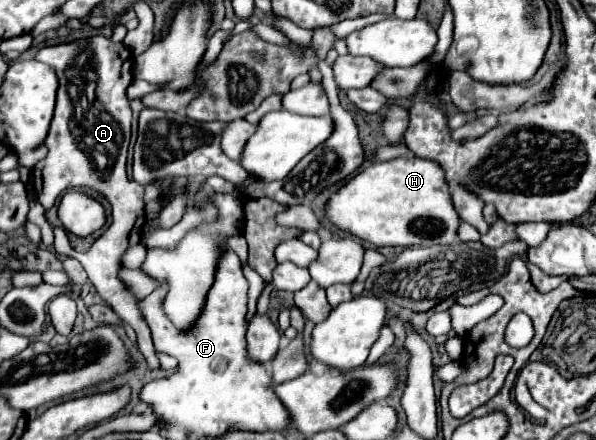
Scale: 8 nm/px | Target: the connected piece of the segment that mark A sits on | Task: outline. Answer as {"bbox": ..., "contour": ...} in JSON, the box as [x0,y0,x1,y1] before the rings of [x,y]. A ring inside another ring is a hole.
{"bbox":[32,35,159,369],"contour":[[[97,35],[73,43],[63,43],[55,47],[43,47],[37,57],[51,65],[59,77],[57,105],[51,121],[45,146],[48,154],[41,163],[33,167],[32,186],[37,201],[51,209],[57,203],[57,197],[69,189],[85,187],[87,191],[97,191],[113,207],[113,223],[95,239],[93,247],[87,253],[77,253],[67,239],[63,227],[55,227],[55,251],[65,257],[77,259],[97,293],[113,307],[113,311],[133,327],[137,333],[139,351],[145,355],[151,369],[159,369],[159,361],[153,351],[151,331],[139,313],[139,299],[135,293],[121,281],[119,271],[123,269],[123,255],[131,245],[137,245],[143,237],[145,211],[143,211],[143,193],[145,187],[127,179],[125,161],[131,135],[131,105],[127,97],[127,87],[133,81],[133,59],[123,43],[113,43],[109,37]],[[109,103],[109,109],[107,109]]]}

